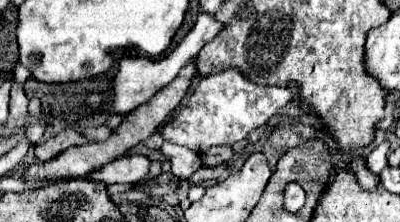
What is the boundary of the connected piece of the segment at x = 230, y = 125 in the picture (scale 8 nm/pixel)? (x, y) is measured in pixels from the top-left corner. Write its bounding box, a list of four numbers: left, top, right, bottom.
[163,69,297,155]

